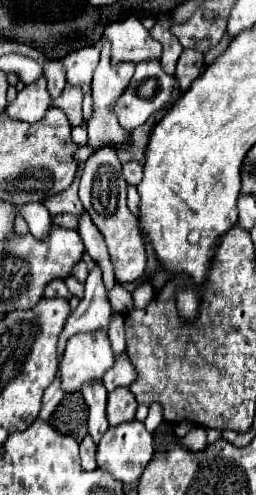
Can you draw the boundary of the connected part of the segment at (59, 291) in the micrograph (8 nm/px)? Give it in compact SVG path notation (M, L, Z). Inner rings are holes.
M54 279L54 281L50 281L50 283L46 285L44 297L66 297L66 299L70 299L72 295L68 293L68 289L66 289L66 285L64 285L62 279Z

